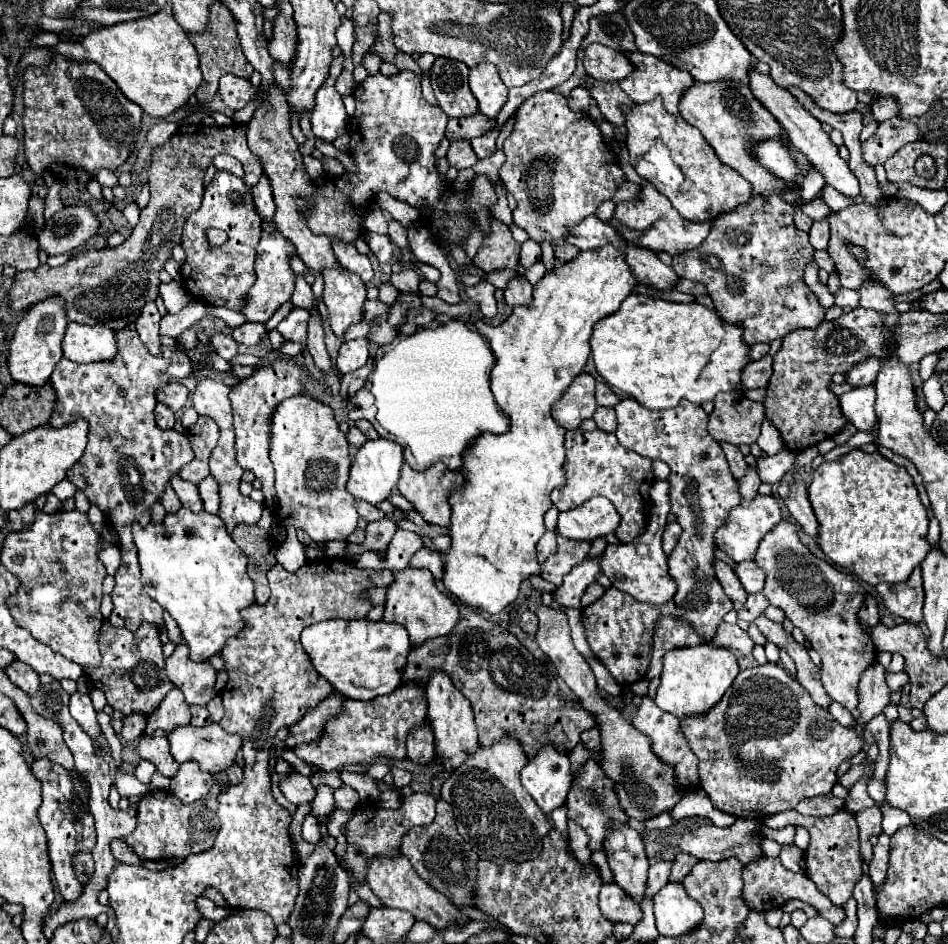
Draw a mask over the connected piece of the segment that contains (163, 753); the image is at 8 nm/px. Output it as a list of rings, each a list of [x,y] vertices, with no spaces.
[[[156,730],[156,734],[152,734],[152,736],[142,734],[138,738],[138,742],[136,742],[136,748],[138,748],[140,758],[150,760],[160,774],[164,774],[168,778],[172,778],[176,774],[178,762],[170,754],[168,740],[166,740],[166,734],[164,732]]]

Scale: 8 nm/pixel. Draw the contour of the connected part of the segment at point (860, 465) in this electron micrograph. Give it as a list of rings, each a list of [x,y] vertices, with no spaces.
[[[852,450],[852,452],[844,454],[844,456],[840,456],[838,460],[834,460],[834,462],[822,462],[822,464],[814,470],[814,478],[812,478],[812,484],[808,486],[808,494],[810,494],[810,504],[812,504],[812,508],[814,508],[814,514],[816,514],[816,520],[818,520],[818,526],[820,526],[820,528],[818,528],[818,546],[820,546],[820,550],[822,550],[834,564],[838,564],[838,566],[846,568],[848,572],[856,574],[860,580],[864,580],[864,582],[868,582],[868,584],[872,584],[872,586],[876,586],[876,584],[880,584],[880,582],[888,582],[888,584],[904,582],[904,580],[912,574],[912,570],[914,570],[916,566],[920,566],[920,562],[926,558],[926,554],[928,554],[928,550],[930,550],[930,544],[928,544],[928,540],[926,540],[926,534],[928,534],[928,516],[926,516],[926,510],[924,510],[924,506],[922,506],[922,502],[920,502],[920,498],[918,498],[918,490],[916,490],[916,486],[914,486],[914,482],[912,482],[912,478],[910,478],[910,474],[906,472],[906,468],[896,466],[894,462],[890,462],[890,460],[886,460],[884,456],[880,456],[878,452],[866,454],[866,452],[862,452],[862,450]]]

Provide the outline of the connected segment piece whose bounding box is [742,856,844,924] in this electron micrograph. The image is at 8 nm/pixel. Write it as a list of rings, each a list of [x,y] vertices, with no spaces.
[[[760,856],[756,862],[750,862],[748,866],[744,866],[742,872],[742,880],[744,880],[744,888],[742,888],[742,898],[746,902],[748,908],[756,910],[756,912],[764,912],[764,910],[772,910],[772,908],[780,908],[784,902],[798,898],[810,906],[814,906],[818,910],[818,914],[826,920],[830,920],[832,924],[840,924],[844,920],[844,910],[840,906],[834,906],[824,894],[820,894],[820,890],[816,888],[816,884],[812,880],[808,880],[804,874],[796,874],[786,870],[778,858],[768,858],[768,856]]]

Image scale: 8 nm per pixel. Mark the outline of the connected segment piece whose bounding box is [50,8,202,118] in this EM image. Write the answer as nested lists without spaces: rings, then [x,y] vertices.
[[[164,8],[148,18],[114,24],[110,28],[92,30],[80,42],[58,42],[51,51],[72,60],[92,60],[116,82],[122,94],[140,104],[154,118],[164,118],[182,108],[202,82],[198,54],[182,26],[174,20],[172,10]]]

